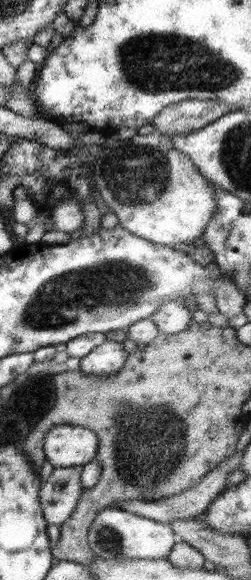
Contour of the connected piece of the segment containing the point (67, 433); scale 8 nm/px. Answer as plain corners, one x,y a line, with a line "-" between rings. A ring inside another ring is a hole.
58,425
44,439
44,459
55,468
80,467
98,457
98,445
98,437
92,430

